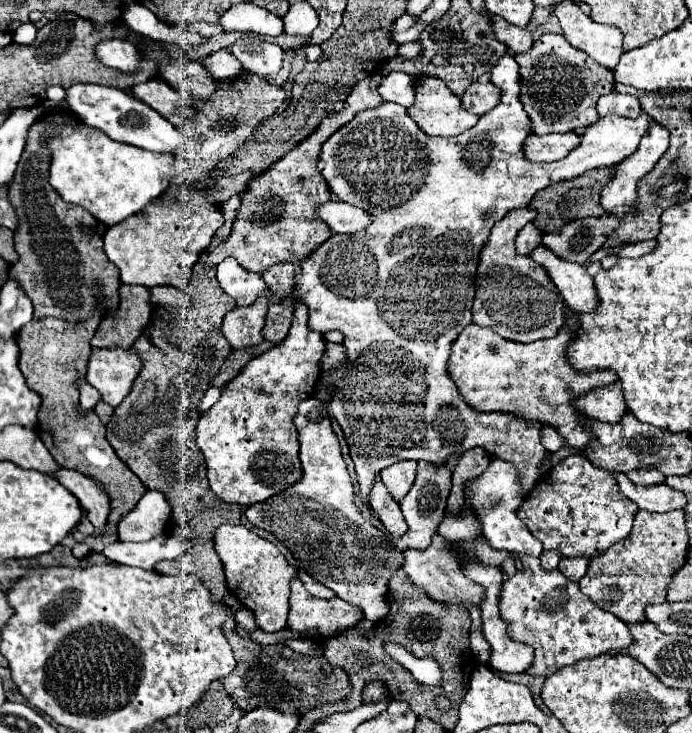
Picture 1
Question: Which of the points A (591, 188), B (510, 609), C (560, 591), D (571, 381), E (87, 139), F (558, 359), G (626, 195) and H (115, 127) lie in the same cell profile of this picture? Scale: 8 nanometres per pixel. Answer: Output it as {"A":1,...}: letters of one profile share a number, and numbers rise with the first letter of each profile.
{"A":1,"B":2,"C":2,"D":3,"E":4,"F":3,"G":5,"H":6}

